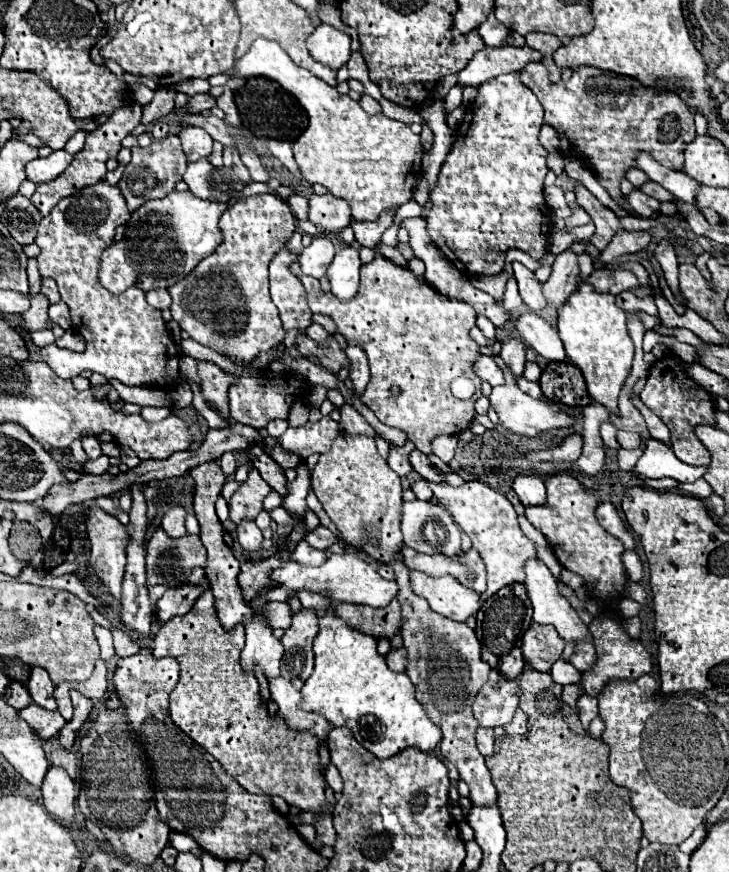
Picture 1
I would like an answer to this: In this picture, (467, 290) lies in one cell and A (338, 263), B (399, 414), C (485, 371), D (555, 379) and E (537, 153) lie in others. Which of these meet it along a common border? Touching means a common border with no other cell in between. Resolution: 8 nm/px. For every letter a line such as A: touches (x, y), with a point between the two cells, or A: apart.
A: apart
B: touches (451, 298)
C: apart
D: apart
E: touches (441, 250)

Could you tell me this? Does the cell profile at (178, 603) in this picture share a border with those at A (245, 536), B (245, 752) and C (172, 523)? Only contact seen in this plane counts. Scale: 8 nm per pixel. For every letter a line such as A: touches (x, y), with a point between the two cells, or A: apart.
A: apart
B: touches (187, 611)
C: apart

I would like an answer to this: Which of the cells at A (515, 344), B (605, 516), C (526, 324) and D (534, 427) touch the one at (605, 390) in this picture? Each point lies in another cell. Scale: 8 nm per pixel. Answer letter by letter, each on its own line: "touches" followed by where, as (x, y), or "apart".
A: apart
B: apart
C: touches (561, 342)
D: apart

